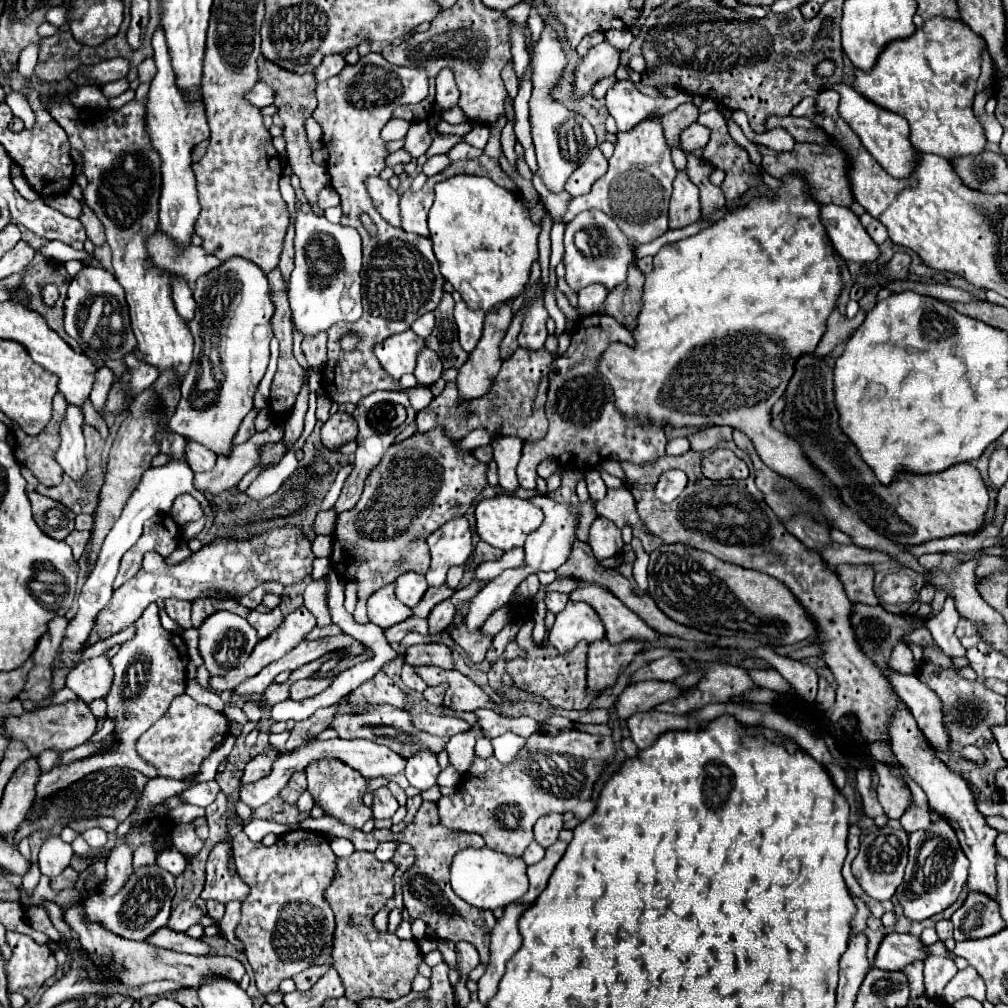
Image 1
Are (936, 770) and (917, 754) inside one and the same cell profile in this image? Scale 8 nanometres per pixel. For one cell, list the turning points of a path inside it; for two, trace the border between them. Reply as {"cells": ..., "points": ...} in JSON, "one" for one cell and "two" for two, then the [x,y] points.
{"cells":"one","points":[[934,770]]}

